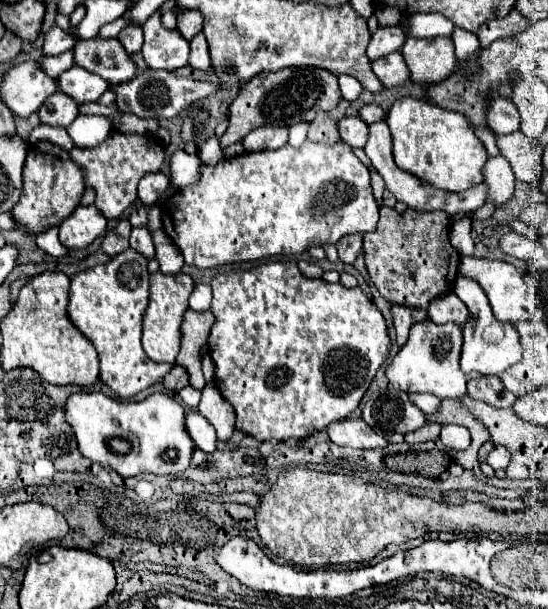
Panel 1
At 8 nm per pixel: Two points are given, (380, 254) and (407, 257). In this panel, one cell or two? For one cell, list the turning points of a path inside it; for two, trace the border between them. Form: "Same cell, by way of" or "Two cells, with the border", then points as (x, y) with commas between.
Same cell, by way of (393, 252)

